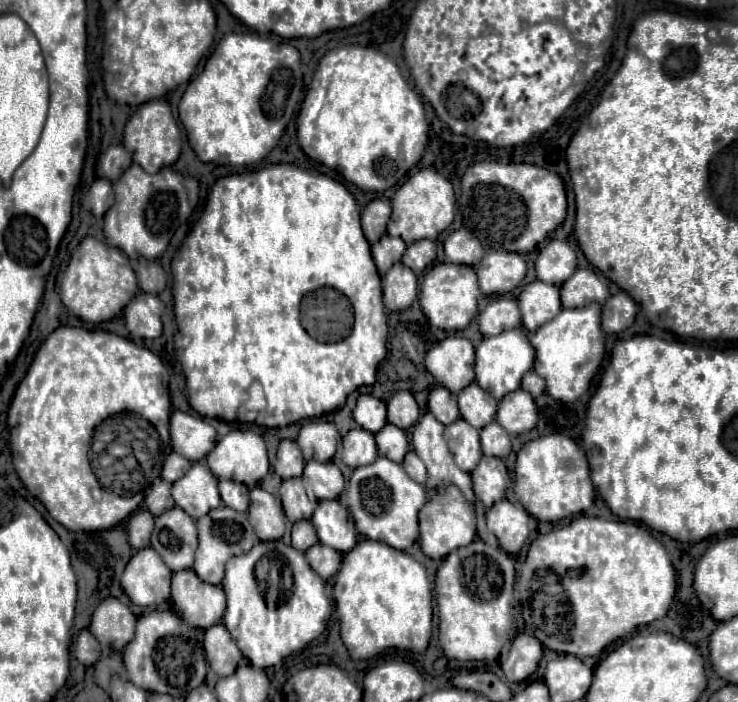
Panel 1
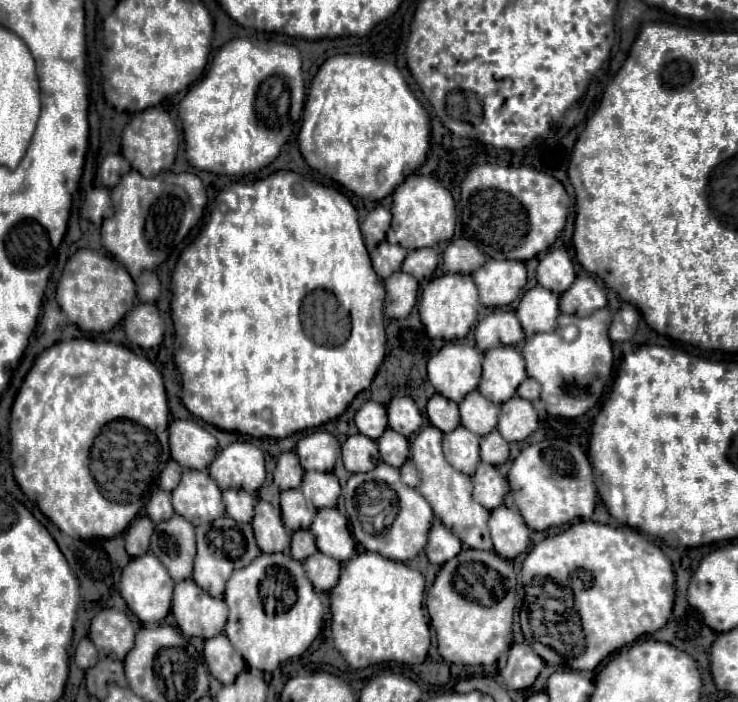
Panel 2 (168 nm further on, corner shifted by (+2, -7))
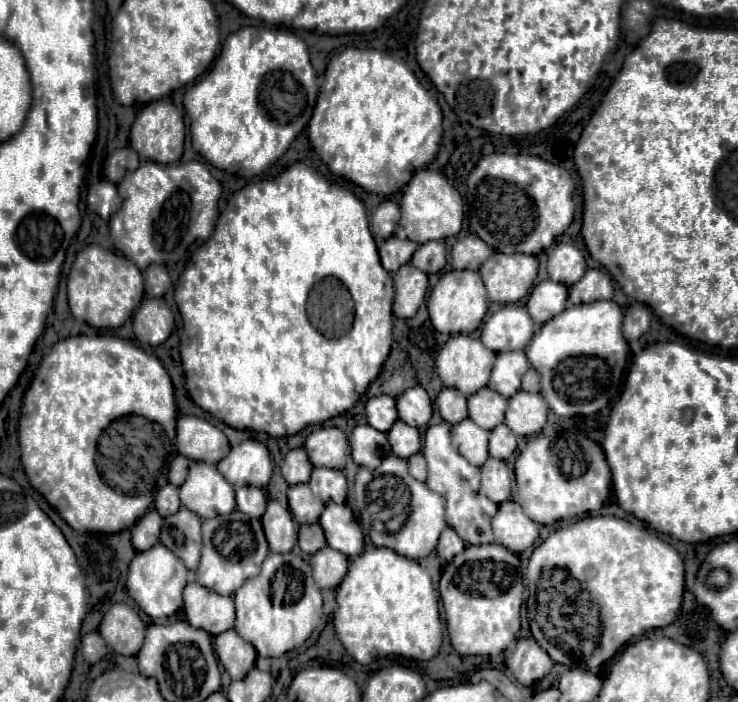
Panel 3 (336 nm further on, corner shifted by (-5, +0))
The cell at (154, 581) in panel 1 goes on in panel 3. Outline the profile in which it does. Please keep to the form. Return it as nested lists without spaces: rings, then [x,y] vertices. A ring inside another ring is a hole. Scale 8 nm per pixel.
[[[155,544],[151,550],[139,552],[131,564],[129,564],[129,576],[127,576],[127,592],[129,596],[139,604],[139,608],[151,616],[157,618],[169,618],[183,606],[183,588],[187,586],[189,570],[183,566],[171,550],[167,550],[163,544]]]

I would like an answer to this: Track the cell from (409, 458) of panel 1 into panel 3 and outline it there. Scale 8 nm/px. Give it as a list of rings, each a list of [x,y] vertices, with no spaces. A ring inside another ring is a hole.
[[[421,452],[413,454],[413,456],[407,460],[407,464],[409,464],[409,474],[411,474],[413,478],[425,482],[425,478],[427,478],[427,466],[425,466],[423,454],[421,454]]]

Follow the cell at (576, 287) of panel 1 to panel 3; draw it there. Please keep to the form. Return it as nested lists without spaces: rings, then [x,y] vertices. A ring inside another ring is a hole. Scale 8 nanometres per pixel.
[[[587,270],[585,276],[569,288],[569,302],[583,304],[583,302],[597,302],[597,300],[611,300],[613,298],[613,278],[607,270]]]

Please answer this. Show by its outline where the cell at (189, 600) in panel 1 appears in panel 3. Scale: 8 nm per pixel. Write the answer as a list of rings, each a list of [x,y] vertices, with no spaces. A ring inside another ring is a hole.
[[[191,582],[185,586],[183,598],[185,598],[187,622],[191,626],[201,628],[211,636],[217,636],[233,628],[235,622],[233,596],[215,594],[213,590],[207,590],[205,586]]]

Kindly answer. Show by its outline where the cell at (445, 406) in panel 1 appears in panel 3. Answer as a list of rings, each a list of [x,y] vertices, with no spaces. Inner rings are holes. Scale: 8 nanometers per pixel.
[[[443,388],[437,396],[437,406],[449,424],[459,424],[467,418],[467,398],[455,388]]]

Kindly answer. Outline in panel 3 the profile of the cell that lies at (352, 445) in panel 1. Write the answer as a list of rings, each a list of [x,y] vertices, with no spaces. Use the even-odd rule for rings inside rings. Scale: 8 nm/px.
[[[369,424],[355,426],[351,436],[349,436],[349,444],[351,444],[351,450],[353,450],[355,464],[365,466],[369,470],[379,468],[383,456],[387,456],[391,452],[387,434],[375,430]]]

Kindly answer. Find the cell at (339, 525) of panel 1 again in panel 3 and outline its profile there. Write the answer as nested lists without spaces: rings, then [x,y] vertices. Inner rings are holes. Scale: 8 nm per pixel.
[[[333,502],[325,506],[319,524],[323,526],[327,544],[349,558],[355,558],[363,552],[363,532],[355,520],[349,506],[335,506]]]

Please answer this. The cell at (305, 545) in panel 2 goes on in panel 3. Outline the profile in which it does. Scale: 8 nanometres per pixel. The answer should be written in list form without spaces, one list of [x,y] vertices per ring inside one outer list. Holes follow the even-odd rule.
[[[311,524],[311,526],[301,526],[299,528],[299,546],[301,546],[303,552],[315,554],[325,544],[327,542],[325,542],[325,536],[323,536],[323,528],[319,524]]]

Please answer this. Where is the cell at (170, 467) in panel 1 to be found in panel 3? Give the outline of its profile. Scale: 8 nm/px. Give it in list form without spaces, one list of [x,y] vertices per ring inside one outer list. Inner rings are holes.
[[[175,456],[169,468],[169,482],[175,486],[181,486],[187,478],[187,470],[189,470],[189,460],[183,456]]]

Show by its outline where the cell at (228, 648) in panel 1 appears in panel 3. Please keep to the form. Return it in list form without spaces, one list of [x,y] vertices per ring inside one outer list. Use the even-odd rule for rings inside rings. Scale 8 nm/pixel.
[[[227,630],[215,636],[215,650],[221,664],[233,680],[245,678],[247,672],[255,666],[255,648],[249,642],[245,642],[235,630]]]

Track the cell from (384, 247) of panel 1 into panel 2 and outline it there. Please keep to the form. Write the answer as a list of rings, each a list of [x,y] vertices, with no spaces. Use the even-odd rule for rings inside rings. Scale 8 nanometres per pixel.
[[[382,241],[372,253],[370,253],[370,259],[372,259],[372,265],[376,269],[376,275],[380,279],[388,279],[394,271],[400,269],[402,261],[406,257],[406,249],[400,247],[400,245],[392,245],[388,241]]]

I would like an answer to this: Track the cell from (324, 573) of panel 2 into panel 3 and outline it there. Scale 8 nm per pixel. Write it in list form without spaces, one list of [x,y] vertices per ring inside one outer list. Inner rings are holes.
[[[329,546],[319,550],[319,554],[313,554],[309,564],[313,570],[315,584],[321,590],[323,588],[337,588],[347,574],[347,556],[337,550],[331,550]]]

